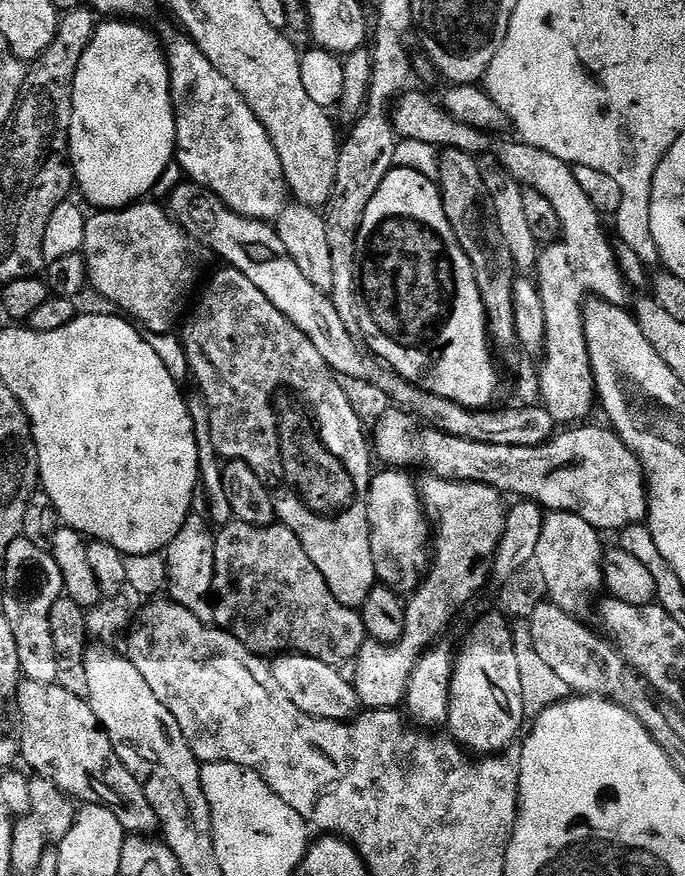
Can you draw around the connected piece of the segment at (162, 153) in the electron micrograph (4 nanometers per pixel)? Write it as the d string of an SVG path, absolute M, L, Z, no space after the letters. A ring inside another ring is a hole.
M112 18L101 23L97 27L96 33L92 36L90 46L86 54L82 56L79 72L74 82L74 118L72 119L72 143L70 145L70 155L74 165L74 180L78 185L78 192L81 192L96 210L119 210L127 208L137 202L143 201L144 196L160 179L164 176L164 171L168 168L168 163L173 163L178 152L176 143L176 105L172 102L172 70L168 66L168 58L165 49L160 48L156 41L156 36L148 28L143 28L143 23L129 22L124 18Z

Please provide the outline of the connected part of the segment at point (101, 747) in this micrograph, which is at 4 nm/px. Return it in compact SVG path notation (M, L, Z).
M25 679L20 686L20 714L23 727L26 729L26 747L22 756L34 771L49 784L55 784L61 792L69 797L82 801L85 805L99 804L115 812L118 822L122 822L125 833L152 834L157 831L156 811L146 796L146 790L138 782L138 778L124 765L116 752L116 744L112 736L100 725L100 719L92 709L91 703L85 701L76 692L63 688L63 683L39 684L36 680Z

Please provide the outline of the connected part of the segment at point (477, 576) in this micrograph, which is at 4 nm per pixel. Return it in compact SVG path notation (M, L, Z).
M428 474L424 481L419 481L418 491L434 517L434 563L426 576L426 588L428 584L430 598L424 624L430 631L438 632L483 590L484 583L488 580L488 571L492 568L492 559L495 558L500 543L503 540L505 543L510 512L509 509L504 509L505 497L498 489L491 488L488 484L475 484L470 480L445 480L439 474Z

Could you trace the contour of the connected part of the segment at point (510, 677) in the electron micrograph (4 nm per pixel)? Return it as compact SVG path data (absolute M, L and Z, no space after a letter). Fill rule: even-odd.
M492 616L481 628L472 632L464 653L459 653L454 664L451 710L448 724L451 735L469 753L500 754L516 740L516 735L529 719L523 702L521 667L515 650L513 629ZM452 728L452 729L451 729Z

